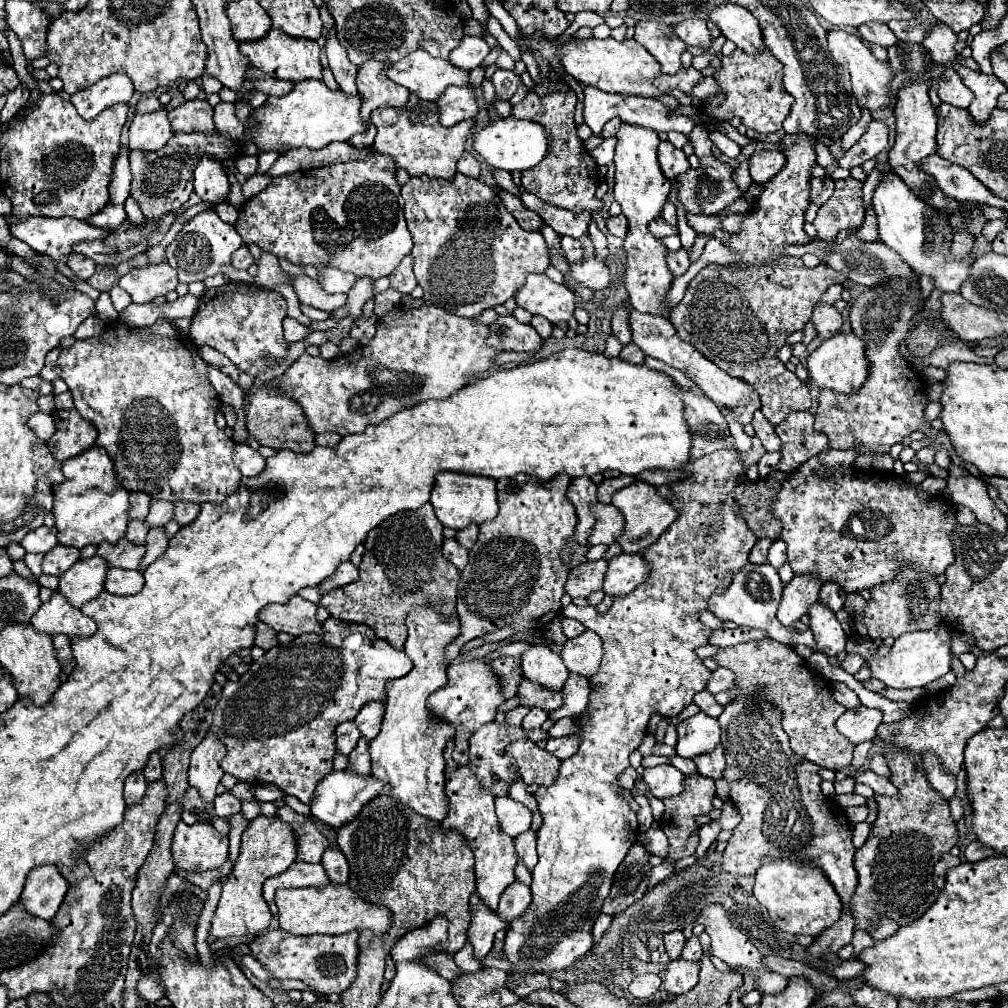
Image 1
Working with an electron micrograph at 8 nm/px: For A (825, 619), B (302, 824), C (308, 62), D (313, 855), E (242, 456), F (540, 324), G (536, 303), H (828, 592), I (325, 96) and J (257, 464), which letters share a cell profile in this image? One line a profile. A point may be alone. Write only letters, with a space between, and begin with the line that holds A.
A
B D
C
E J
F
G
H
I

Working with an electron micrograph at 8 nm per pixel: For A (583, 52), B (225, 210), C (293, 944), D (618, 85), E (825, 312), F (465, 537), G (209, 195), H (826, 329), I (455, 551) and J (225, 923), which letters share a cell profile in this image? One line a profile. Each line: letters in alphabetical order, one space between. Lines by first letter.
A D
B
C
E H
F
G
I
J

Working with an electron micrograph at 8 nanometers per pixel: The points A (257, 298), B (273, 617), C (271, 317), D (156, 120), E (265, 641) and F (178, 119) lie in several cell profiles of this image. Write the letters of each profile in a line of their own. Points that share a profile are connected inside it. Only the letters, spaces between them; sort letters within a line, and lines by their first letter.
A C
B
D
E
F

